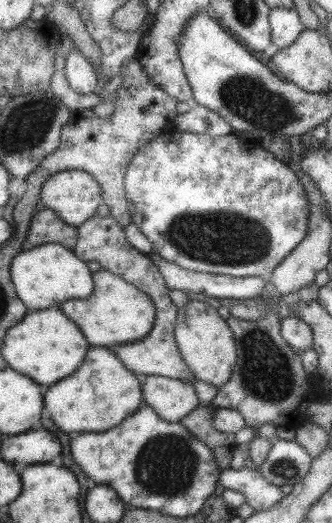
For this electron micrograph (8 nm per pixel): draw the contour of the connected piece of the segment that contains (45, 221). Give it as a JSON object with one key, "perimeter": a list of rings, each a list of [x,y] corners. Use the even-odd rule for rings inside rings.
{"perimeter":[[[44,208],[36,210],[31,217],[27,237],[19,251],[43,245],[44,243],[59,243],[66,248],[73,248],[77,243],[77,229],[64,223],[53,210]]]}

